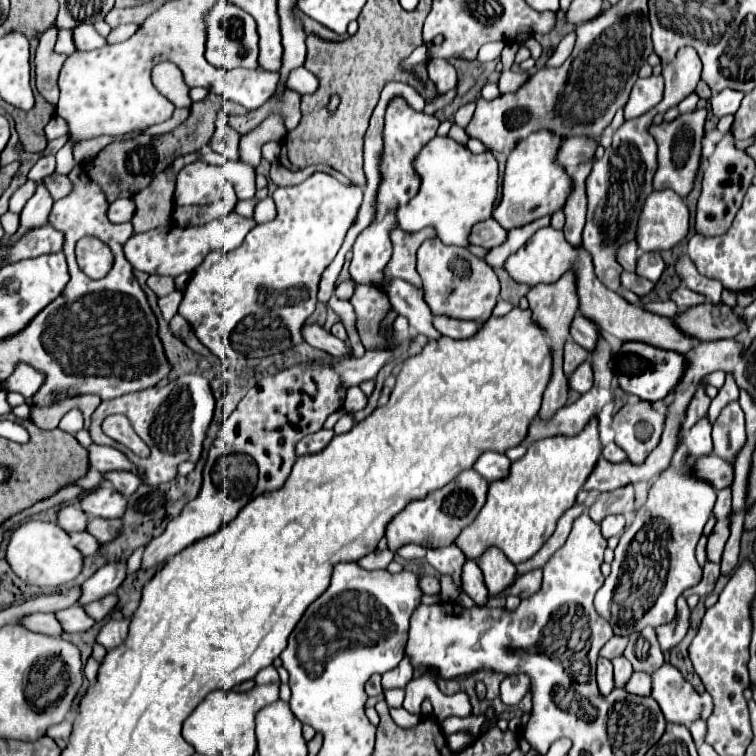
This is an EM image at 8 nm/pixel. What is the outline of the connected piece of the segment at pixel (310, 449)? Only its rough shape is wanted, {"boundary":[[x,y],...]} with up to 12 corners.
{"boundary":[[332,430],[308,434],[296,444],[296,454],[322,452],[330,444]]}

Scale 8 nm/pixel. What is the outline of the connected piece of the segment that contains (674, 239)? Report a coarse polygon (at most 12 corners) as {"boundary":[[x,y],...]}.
{"boundary":[[654,190],[640,212],[642,252],[676,246],[688,208],[672,190]]}

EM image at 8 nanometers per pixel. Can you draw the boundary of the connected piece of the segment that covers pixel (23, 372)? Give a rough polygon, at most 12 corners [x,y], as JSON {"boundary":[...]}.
{"boundary":[[20,362],[3,388],[32,398],[44,384],[44,374]]}

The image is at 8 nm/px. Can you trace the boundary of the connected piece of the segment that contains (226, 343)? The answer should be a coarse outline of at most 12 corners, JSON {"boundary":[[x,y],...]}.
{"boundary":[[316,172],[194,270],[178,308],[220,358],[302,342],[362,188]]}

